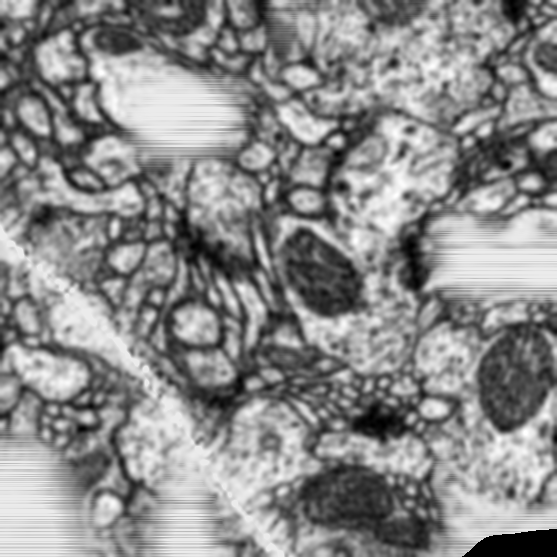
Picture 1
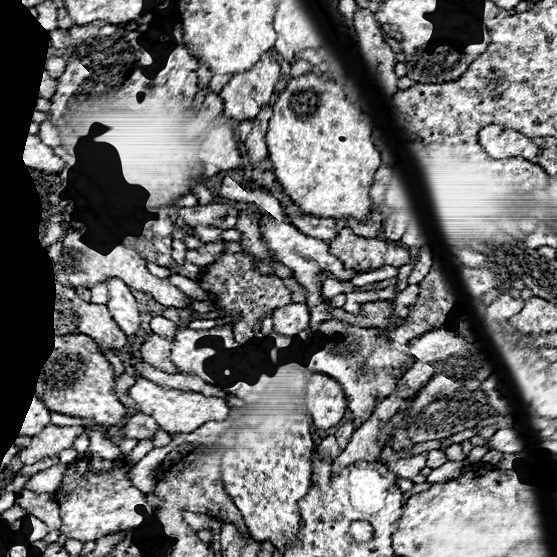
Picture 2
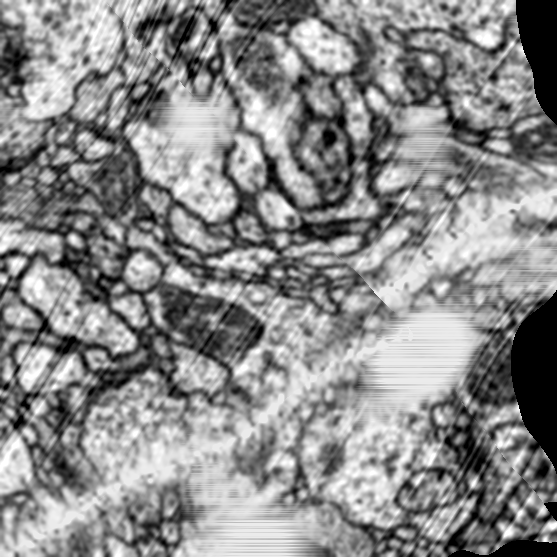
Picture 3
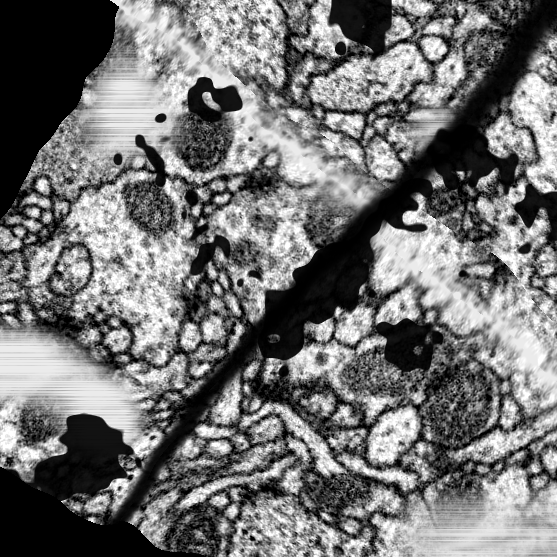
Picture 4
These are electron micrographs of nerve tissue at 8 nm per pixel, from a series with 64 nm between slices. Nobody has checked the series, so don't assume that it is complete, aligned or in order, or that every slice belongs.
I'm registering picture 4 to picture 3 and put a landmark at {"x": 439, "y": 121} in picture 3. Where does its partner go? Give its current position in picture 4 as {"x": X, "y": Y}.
{"x": 288, "y": 481}

